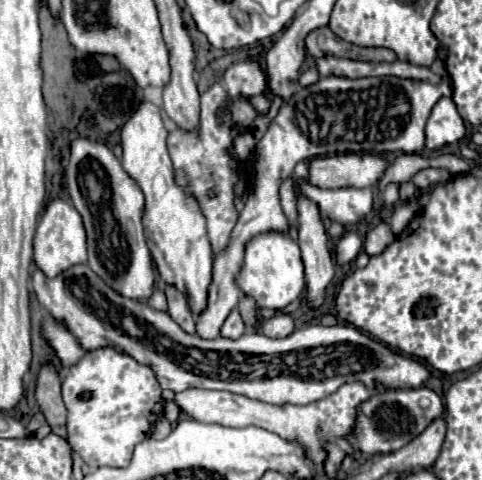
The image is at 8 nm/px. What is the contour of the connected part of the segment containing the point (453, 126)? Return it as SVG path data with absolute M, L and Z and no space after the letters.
M442 97L432 109L426 123L426 147L438 149L456 143L466 133L464 119L460 117L452 97Z

